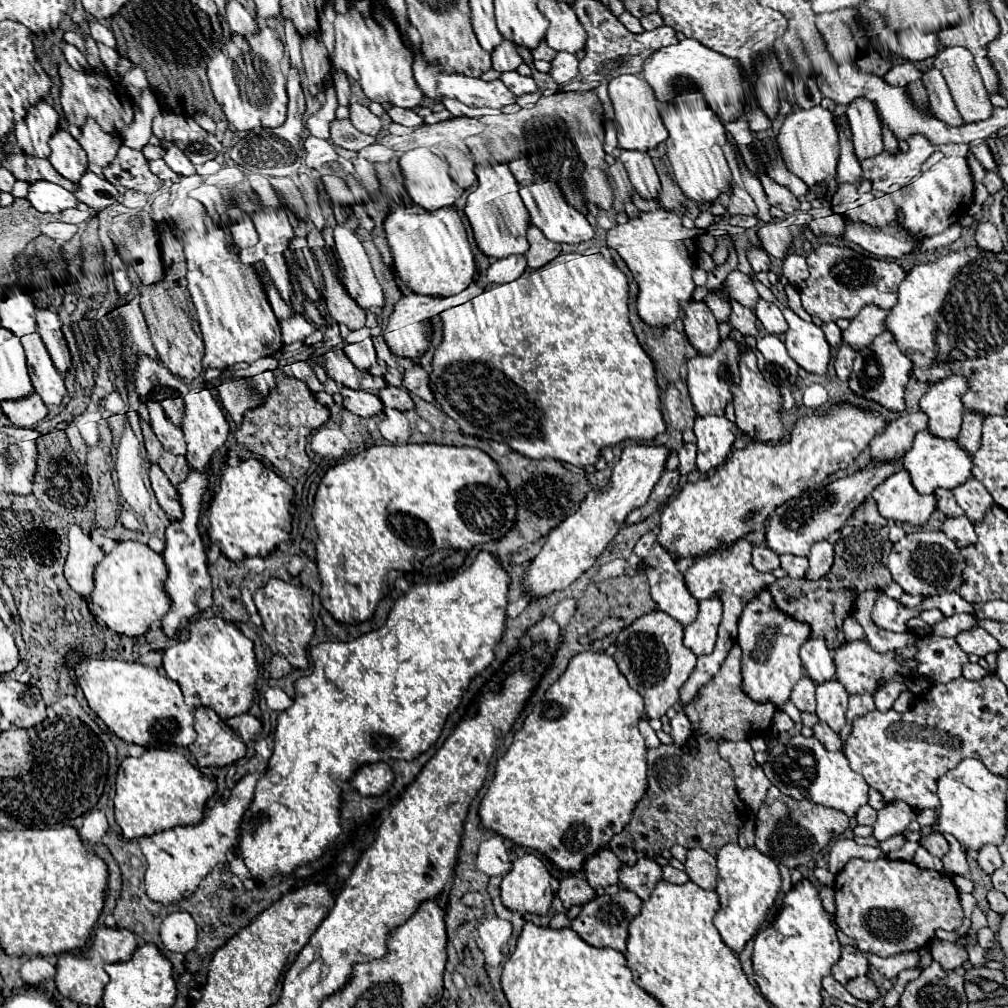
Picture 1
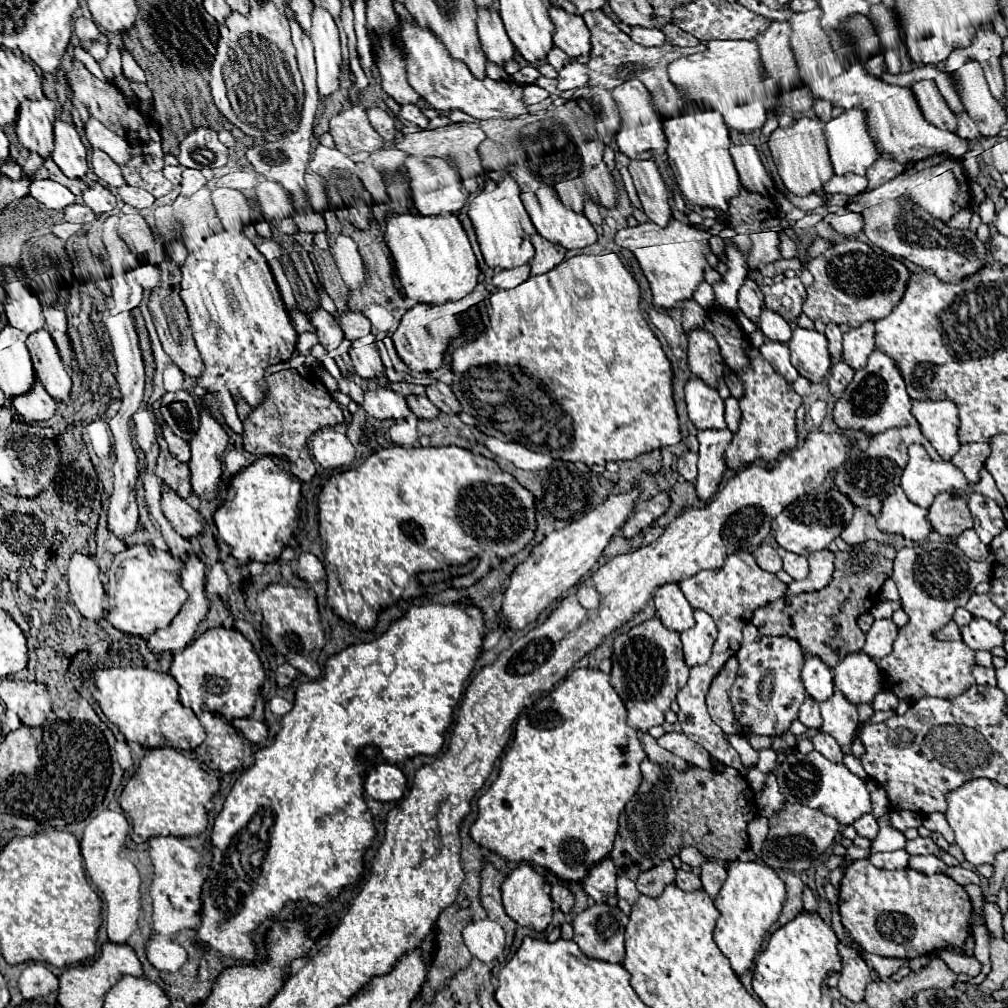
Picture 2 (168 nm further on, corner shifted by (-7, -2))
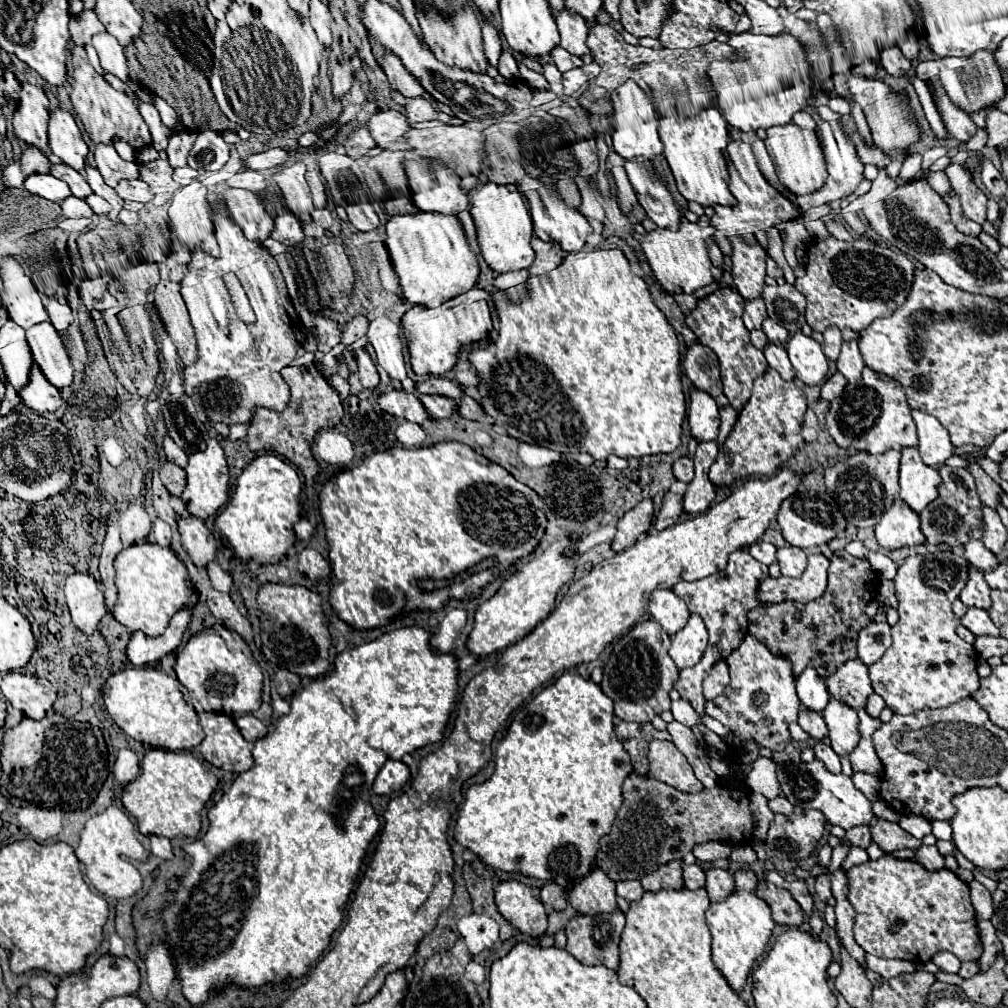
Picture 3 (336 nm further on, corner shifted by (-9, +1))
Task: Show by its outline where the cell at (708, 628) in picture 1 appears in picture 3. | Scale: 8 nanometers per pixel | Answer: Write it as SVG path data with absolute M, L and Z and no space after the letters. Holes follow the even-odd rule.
M692 614L684 630L672 636L672 648L668 654L682 670L688 666L696 666L702 660L706 644L708 644L708 632L704 620L698 614Z

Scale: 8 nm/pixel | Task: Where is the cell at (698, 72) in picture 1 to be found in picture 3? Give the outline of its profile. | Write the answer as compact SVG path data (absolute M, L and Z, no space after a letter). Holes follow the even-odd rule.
M742 32L732 34L728 44L734 48L734 58L710 62L706 76L714 86L718 108L730 126L742 132L756 132L758 128L788 124L794 112L806 108L804 100L812 94L814 76L802 44L794 36L756 36Z

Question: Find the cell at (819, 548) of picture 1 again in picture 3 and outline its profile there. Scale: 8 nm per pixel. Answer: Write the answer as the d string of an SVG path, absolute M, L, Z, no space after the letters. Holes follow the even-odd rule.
M820 552L808 554L806 572L800 578L766 578L758 586L758 598L762 604L774 604L784 600L796 602L810 602L824 594L826 590L826 570L828 558Z

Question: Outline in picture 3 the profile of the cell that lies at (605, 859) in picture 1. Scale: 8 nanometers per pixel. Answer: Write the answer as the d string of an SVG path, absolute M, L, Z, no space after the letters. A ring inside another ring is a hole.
M592 868L592 872L572 888L570 904L578 912L590 916L602 912L616 912L616 884L602 868Z

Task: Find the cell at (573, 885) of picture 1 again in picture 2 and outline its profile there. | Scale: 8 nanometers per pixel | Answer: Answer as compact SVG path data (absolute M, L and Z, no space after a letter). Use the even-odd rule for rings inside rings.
M552 885L550 897L552 897L552 901L560 907L562 913L570 913L570 909L572 909L572 905L574 905L574 897L572 897L572 893L570 893L564 885Z

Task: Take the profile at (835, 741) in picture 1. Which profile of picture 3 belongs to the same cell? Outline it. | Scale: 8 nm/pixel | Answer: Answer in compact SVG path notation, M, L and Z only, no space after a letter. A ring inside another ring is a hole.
M826 740L816 742L814 752L816 752L816 758L822 760L830 772L834 772L834 774L840 772L840 758L838 758L838 754L832 750L832 746Z

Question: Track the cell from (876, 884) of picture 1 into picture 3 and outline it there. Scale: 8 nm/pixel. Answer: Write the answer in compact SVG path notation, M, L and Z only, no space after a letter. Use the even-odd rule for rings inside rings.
M886 854L880 860L868 860L852 866L846 874L850 880L848 900L856 912L852 928L854 938L866 952L880 958L902 958L914 964L928 962L940 950L952 952L962 962L980 958L982 948L974 920L974 906L970 902L970 890L968 884L962 882L954 872L946 868L940 872L928 872L914 860L898 860L892 854Z

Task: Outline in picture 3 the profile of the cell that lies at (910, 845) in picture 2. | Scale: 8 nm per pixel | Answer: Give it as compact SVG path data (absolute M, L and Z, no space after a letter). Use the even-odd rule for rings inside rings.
M876 820L872 824L872 836L874 836L874 842L884 852L894 852L894 850L904 850L904 848L918 850L922 846L922 840L914 838L912 834L902 830L898 824L886 822L886 820Z

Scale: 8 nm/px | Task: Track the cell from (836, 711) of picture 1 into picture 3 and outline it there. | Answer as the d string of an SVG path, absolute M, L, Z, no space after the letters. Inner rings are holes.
M830 698L828 706L822 710L822 716L826 720L828 738L834 752L838 756L850 754L860 740L856 710L836 698Z

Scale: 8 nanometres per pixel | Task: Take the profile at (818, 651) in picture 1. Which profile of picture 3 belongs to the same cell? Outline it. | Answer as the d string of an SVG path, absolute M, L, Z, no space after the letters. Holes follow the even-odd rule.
M806 668L798 678L796 678L796 692L800 702L816 712L822 712L830 700L830 692L826 686L826 680L818 676L814 668Z

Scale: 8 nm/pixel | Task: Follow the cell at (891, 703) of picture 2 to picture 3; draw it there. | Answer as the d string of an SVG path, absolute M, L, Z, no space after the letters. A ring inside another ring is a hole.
M872 694L872 696L868 698L866 712L868 712L870 716L878 718L878 716L880 716L880 712L882 712L884 708L886 708L886 702L884 702L884 698L882 698L882 696L878 696L878 694Z

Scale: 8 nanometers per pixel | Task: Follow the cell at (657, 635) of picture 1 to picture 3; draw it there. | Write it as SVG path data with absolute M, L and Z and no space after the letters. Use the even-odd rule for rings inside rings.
M654 620L636 624L628 634L620 636L614 644L612 656L604 664L602 690L612 698L614 712L626 722L650 722L654 716L670 710L668 692L674 688L680 670L668 656L670 636Z

